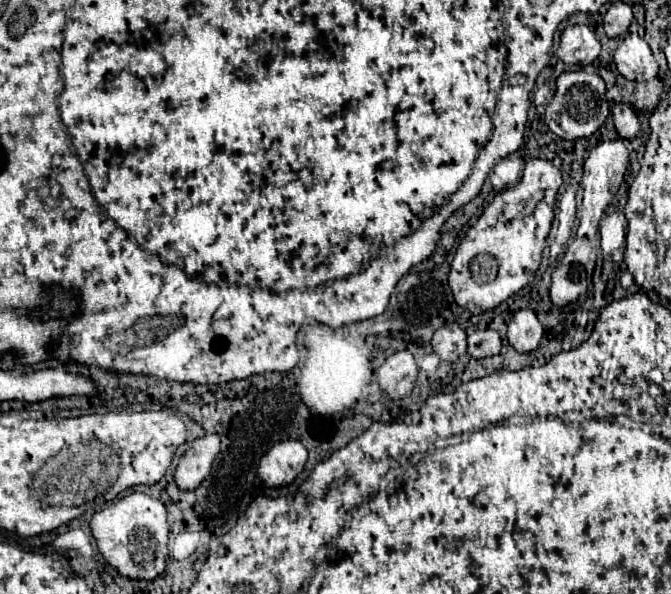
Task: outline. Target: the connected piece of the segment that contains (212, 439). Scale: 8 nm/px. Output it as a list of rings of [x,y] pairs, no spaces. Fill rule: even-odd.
[[[206,434],[196,438],[186,454],[180,458],[174,480],[180,490],[194,490],[210,474],[212,462],[220,452],[220,434]]]

